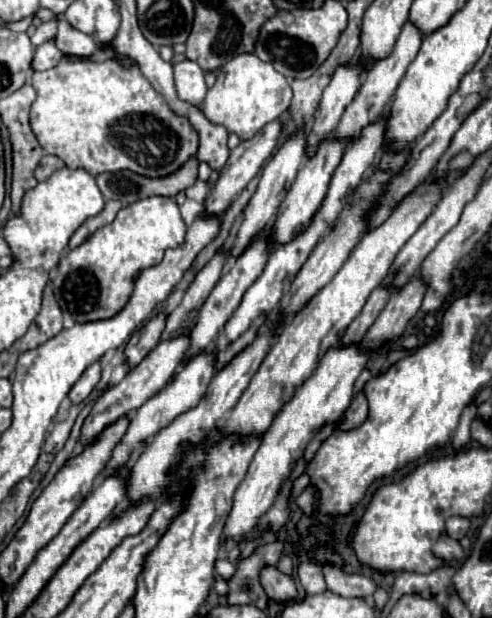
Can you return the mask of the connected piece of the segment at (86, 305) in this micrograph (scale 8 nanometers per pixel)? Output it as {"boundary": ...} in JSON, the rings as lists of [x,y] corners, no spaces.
{"boundary":[[[151,196],[121,208],[111,224],[99,228],[89,240],[69,250],[59,262],[57,278],[53,282],[59,308],[71,314],[79,324],[115,316],[129,302],[137,274],[159,264],[167,248],[177,248],[183,242],[185,228],[173,198]]]}

